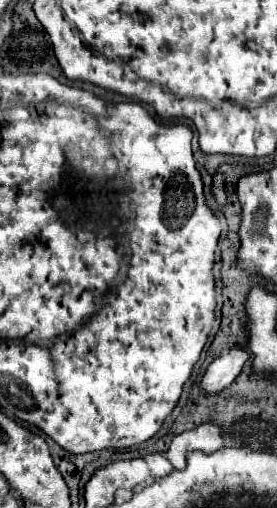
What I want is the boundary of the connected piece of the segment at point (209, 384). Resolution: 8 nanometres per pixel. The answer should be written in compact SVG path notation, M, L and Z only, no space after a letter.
M235 344L233 348L229 348L227 352L219 354L207 368L207 374L203 376L201 388L205 392L219 392L223 388L227 388L241 372L243 364L251 358L247 348L241 348L239 344Z

